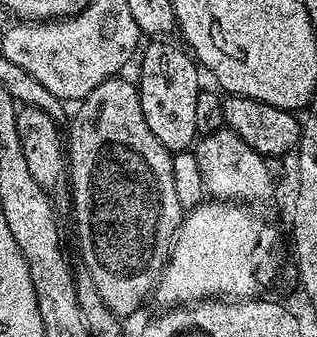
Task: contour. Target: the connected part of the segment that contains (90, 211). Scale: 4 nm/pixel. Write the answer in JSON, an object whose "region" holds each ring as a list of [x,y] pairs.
{"region":[[[110,78],[103,81],[99,86],[91,90],[89,96],[80,101],[77,113],[73,112],[71,123],[67,128],[67,167],[71,181],[71,216],[77,219],[77,244],[81,247],[80,263],[87,269],[99,290],[103,302],[118,318],[133,316],[145,304],[145,299],[154,295],[157,281],[161,279],[161,272],[165,263],[169,260],[169,254],[173,247],[173,238],[181,226],[183,210],[179,206],[179,198],[175,195],[175,174],[173,173],[173,158],[171,153],[164,148],[151,134],[151,126],[147,126],[147,118],[143,118],[143,106],[141,105],[141,94],[136,83],[122,78]]]}

